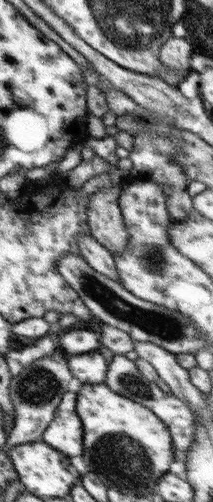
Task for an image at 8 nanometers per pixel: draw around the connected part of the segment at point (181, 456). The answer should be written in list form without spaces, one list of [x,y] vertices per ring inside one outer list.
[[[115,355],[113,357],[104,383],[109,386],[111,390],[122,396],[143,404],[167,425],[175,452],[174,461],[179,461],[179,463],[185,465],[185,461],[187,461],[187,457],[189,457],[191,445],[194,443],[195,427],[197,427],[197,422],[195,422],[197,414],[195,414],[195,410],[191,408],[191,404],[187,404],[185,400],[181,400],[181,398],[175,396],[173,392],[166,393],[162,391],[155,382],[145,379],[138,371],[134,361],[127,359],[125,355]]]

